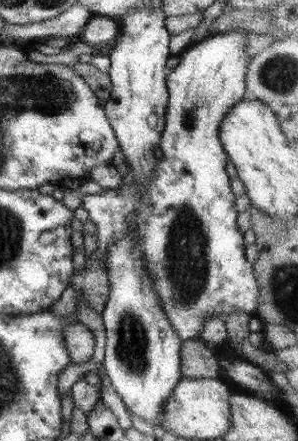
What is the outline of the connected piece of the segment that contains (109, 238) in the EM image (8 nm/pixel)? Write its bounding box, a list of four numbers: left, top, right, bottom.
[71,28,260,340]

